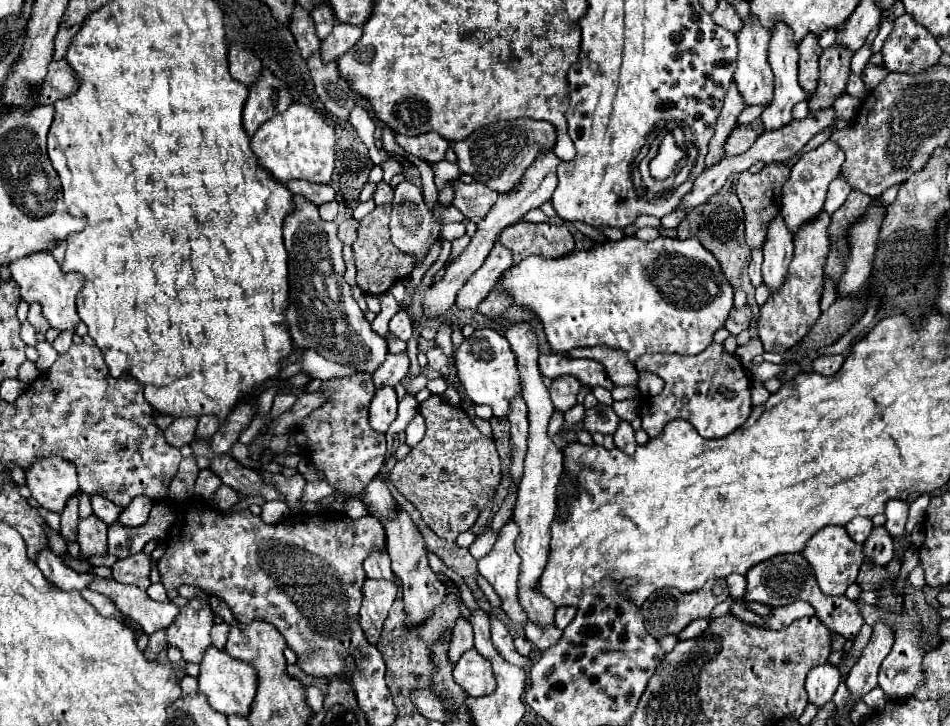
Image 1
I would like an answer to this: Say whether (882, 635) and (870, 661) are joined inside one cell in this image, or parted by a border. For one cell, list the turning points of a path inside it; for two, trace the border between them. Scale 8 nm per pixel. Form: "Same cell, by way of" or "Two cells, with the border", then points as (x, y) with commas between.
Same cell, by way of (871, 660)

